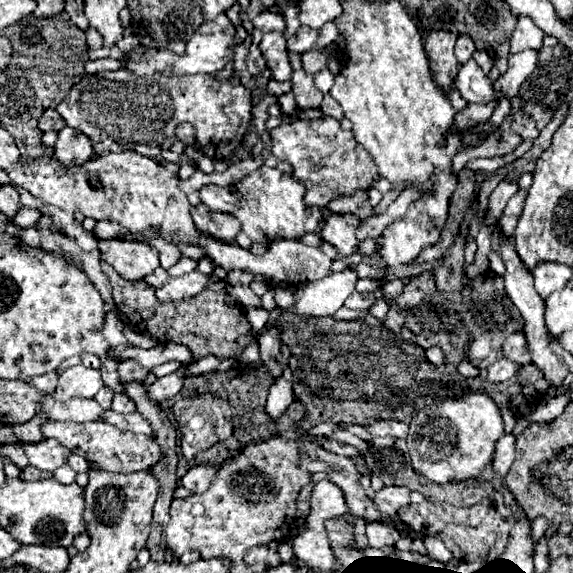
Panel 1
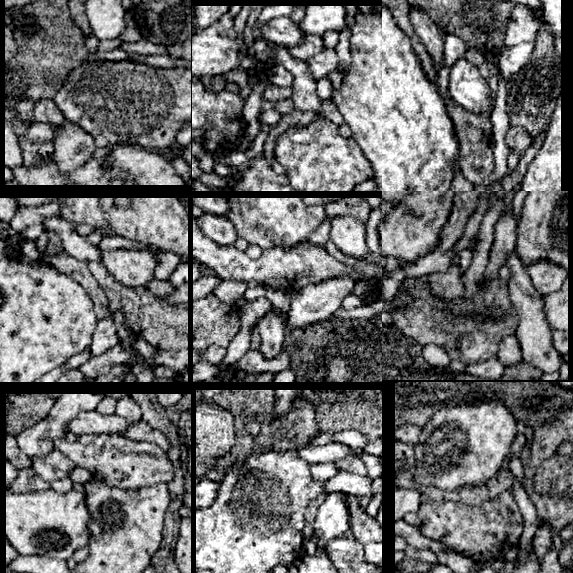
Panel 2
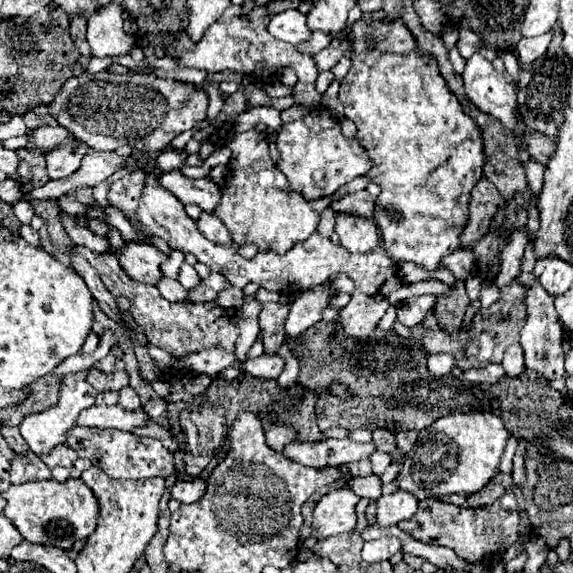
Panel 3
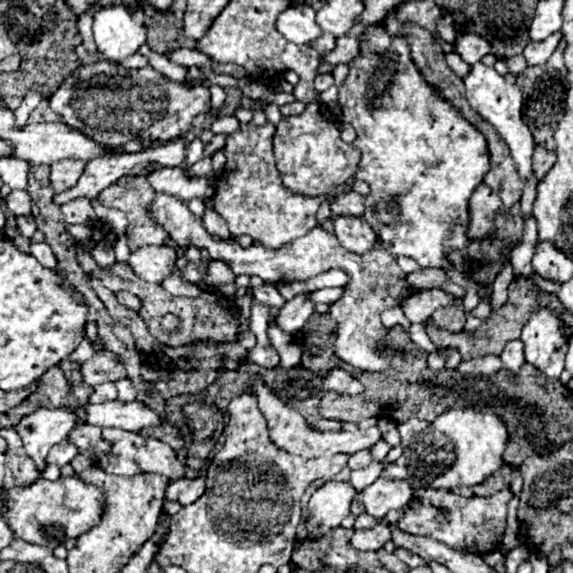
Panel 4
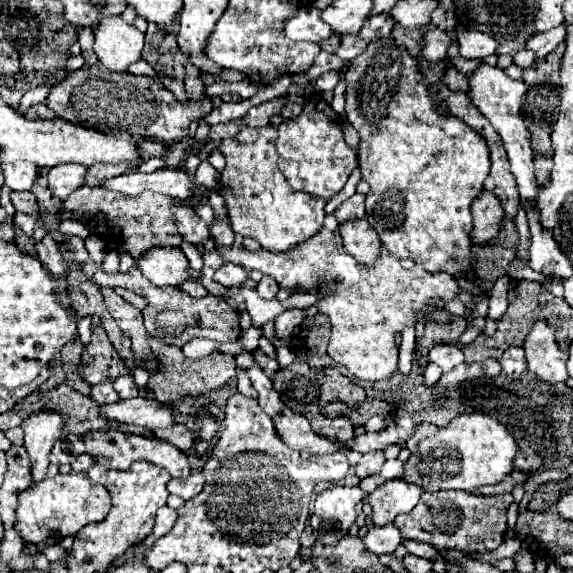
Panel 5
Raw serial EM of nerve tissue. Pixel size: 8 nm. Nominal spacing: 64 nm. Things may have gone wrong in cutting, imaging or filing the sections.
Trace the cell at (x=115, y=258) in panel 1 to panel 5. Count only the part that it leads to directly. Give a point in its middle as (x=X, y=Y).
(x=163, y=266)

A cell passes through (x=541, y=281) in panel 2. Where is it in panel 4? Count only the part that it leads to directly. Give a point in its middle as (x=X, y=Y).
(x=549, y=262)

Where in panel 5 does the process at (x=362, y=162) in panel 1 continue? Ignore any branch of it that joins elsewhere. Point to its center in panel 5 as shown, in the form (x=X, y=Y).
(x=312, y=153)

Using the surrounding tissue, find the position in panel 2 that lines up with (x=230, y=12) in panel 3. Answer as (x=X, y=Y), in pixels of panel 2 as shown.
(x=229, y=15)

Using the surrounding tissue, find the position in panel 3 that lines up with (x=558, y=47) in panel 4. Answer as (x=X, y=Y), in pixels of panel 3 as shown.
(x=556, y=40)

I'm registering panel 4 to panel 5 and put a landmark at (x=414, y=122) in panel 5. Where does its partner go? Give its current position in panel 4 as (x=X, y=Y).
(x=414, y=124)

